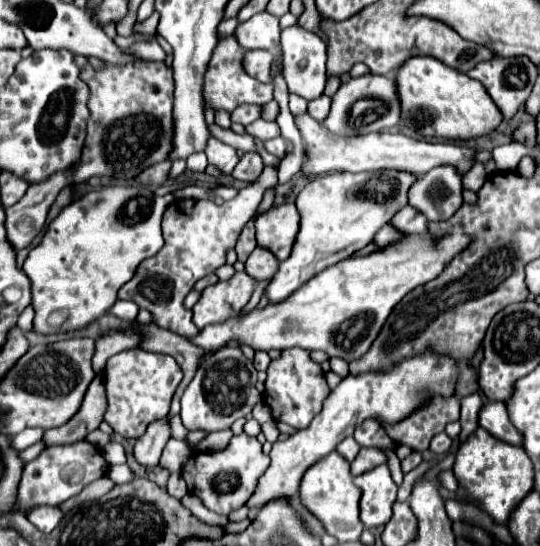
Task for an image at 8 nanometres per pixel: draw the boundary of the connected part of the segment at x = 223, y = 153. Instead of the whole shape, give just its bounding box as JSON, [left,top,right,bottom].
[206,137,240,175]

